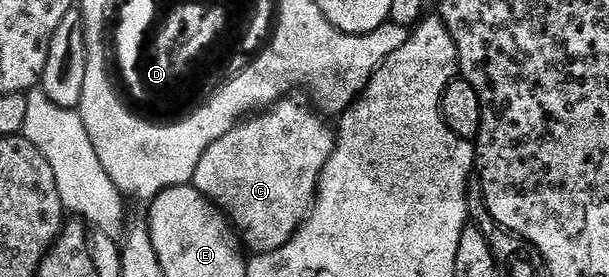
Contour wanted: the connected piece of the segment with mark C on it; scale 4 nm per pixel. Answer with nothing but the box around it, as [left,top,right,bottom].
[192,98,335,255]

